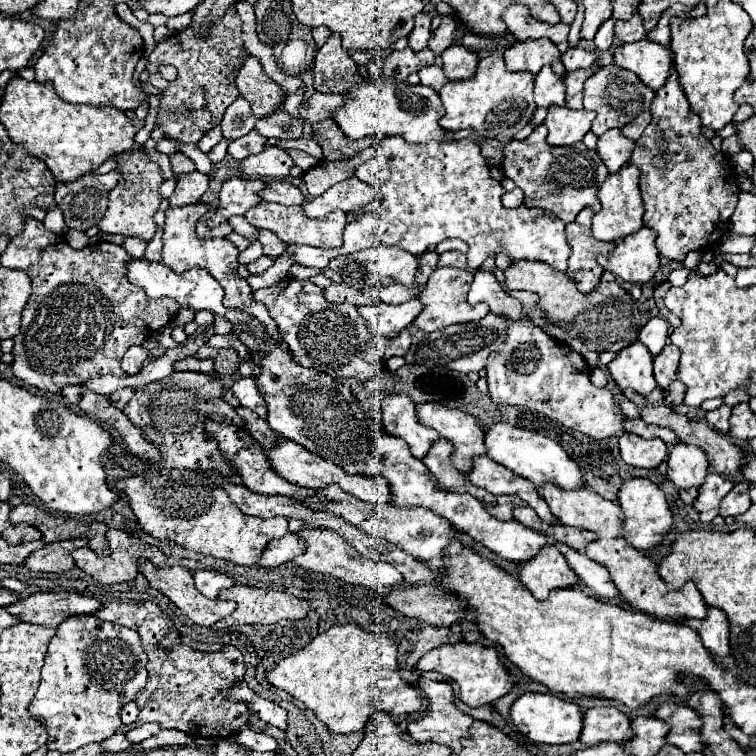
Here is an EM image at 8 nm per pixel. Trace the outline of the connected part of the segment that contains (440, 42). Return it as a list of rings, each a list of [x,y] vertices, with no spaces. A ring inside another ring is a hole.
[[[445,15],[441,16],[441,24],[440,27],[435,30],[435,33],[431,35],[431,39],[429,39],[429,43],[427,43],[427,47],[435,53],[435,63],[437,65],[441,65],[441,59],[439,59],[439,55],[451,45],[451,37],[454,36],[454,31],[457,27],[457,23],[451,17],[447,17]]]

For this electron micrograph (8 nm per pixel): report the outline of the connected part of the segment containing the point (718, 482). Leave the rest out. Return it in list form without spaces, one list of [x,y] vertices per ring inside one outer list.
[[[709,473],[705,483],[699,487],[699,497],[695,499],[695,509],[697,511],[709,511],[717,509],[721,499],[731,491],[733,481],[719,473]]]

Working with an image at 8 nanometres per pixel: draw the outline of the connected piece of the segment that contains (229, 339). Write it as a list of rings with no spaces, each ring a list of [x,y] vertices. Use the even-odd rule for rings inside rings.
[[[235,334],[213,335],[209,341],[207,341],[206,345],[216,348],[233,348],[243,361],[245,361],[249,355],[248,348]]]

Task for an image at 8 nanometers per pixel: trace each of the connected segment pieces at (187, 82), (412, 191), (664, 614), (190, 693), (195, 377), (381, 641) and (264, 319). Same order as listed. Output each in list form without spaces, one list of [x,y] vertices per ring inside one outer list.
[[[235,5],[225,11],[223,19],[211,23],[207,37],[197,37],[197,33],[199,27],[191,23],[183,31],[173,33],[171,37],[157,43],[153,53],[149,55],[147,69],[139,77],[141,83],[149,85],[151,75],[159,71],[161,63],[169,63],[177,69],[175,81],[169,81],[167,91],[161,93],[155,125],[161,127],[167,137],[181,143],[197,143],[207,131],[211,131],[211,127],[217,127],[221,123],[225,109],[239,95],[233,81],[241,63],[247,59],[247,51],[241,41],[241,19]]]
[[[383,137],[377,147],[377,153],[381,155],[367,161],[363,169],[369,167],[367,169],[369,177],[377,181],[373,185],[381,185],[379,187],[381,207],[375,213],[359,215],[355,221],[351,221],[345,227],[347,237],[343,247],[337,249],[339,253],[343,251],[349,253],[349,251],[359,251],[363,247],[369,247],[373,237],[381,243],[397,245],[403,251],[421,255],[427,251],[429,245],[437,245],[447,237],[457,237],[469,245],[467,259],[469,259],[471,271],[475,271],[489,255],[499,255],[499,253],[507,253],[511,261],[531,259],[531,261],[543,261],[557,271],[567,269],[567,259],[571,249],[565,243],[565,223],[561,219],[555,219],[551,211],[543,211],[539,207],[525,207],[525,205],[515,209],[503,207],[501,197],[505,191],[499,181],[491,179],[487,159],[481,155],[479,143],[473,137],[451,141],[451,143],[431,141],[427,145],[411,145],[411,143],[405,143],[401,137]]]
[[[543,485],[537,489],[539,495],[547,501],[547,505],[551,507],[551,513],[565,525],[577,525],[583,529],[589,529],[597,535],[595,541],[587,543],[585,553],[589,559],[601,563],[603,567],[607,567],[607,571],[611,573],[613,583],[617,585],[619,593],[623,595],[623,599],[633,605],[639,611],[657,615],[659,619],[673,619],[673,617],[697,617],[703,619],[705,617],[705,601],[701,597],[701,593],[697,591],[695,583],[687,581],[681,589],[671,591],[667,587],[667,583],[663,583],[663,579],[657,575],[655,571],[655,563],[643,555],[643,551],[631,547],[625,539],[623,539],[623,511],[619,505],[615,505],[613,501],[601,497],[599,493],[591,491],[589,487],[579,487],[575,491],[567,491],[555,485]]]
[[[153,601],[139,603],[109,603],[95,611],[101,621],[111,621],[135,629],[141,635],[143,649],[149,657],[147,671],[149,679],[143,691],[137,693],[135,701],[141,709],[137,725],[157,721],[163,729],[179,729],[193,737],[215,737],[227,739],[237,735],[249,721],[249,709],[245,703],[231,703],[227,689],[242,681],[245,673],[244,657],[237,647],[227,645],[219,653],[193,651],[181,643],[177,629],[171,619],[163,615],[159,605]]]
[[[175,371],[161,381],[147,383],[141,389],[125,387],[109,395],[111,403],[119,407],[145,435],[145,439],[159,445],[163,453],[163,467],[195,467],[197,469],[215,469],[231,471],[231,481],[239,483],[233,467],[229,467],[217,447],[217,443],[205,435],[203,421],[213,419],[219,423],[229,423],[239,429],[244,428],[244,421],[233,413],[233,407],[223,401],[223,383],[203,373],[181,373]]]
[[[333,625],[323,635],[317,635],[307,647],[283,659],[271,673],[267,673],[267,681],[277,689],[287,691],[297,701],[305,703],[319,721],[327,725],[331,733],[353,733],[365,727],[369,717],[375,711],[387,711],[389,715],[407,715],[417,713],[423,705],[423,695],[413,685],[405,683],[397,671],[397,641],[387,637],[385,633],[367,633],[359,625]]]
[[[193,203],[193,205],[185,205],[185,207],[173,207],[167,211],[167,219],[165,219],[165,227],[163,227],[163,263],[167,267],[171,267],[175,273],[183,273],[183,271],[189,271],[193,267],[203,267],[207,269],[225,289],[225,299],[223,299],[223,305],[225,307],[237,307],[237,309],[243,309],[251,315],[255,315],[269,331],[269,339],[271,341],[279,341],[281,343],[282,337],[275,327],[275,321],[269,315],[267,307],[259,301],[253,301],[251,297],[251,287],[249,283],[237,273],[237,255],[239,255],[239,249],[227,241],[227,239],[199,239],[195,235],[195,223],[197,219],[207,211],[207,205],[205,203]]]

